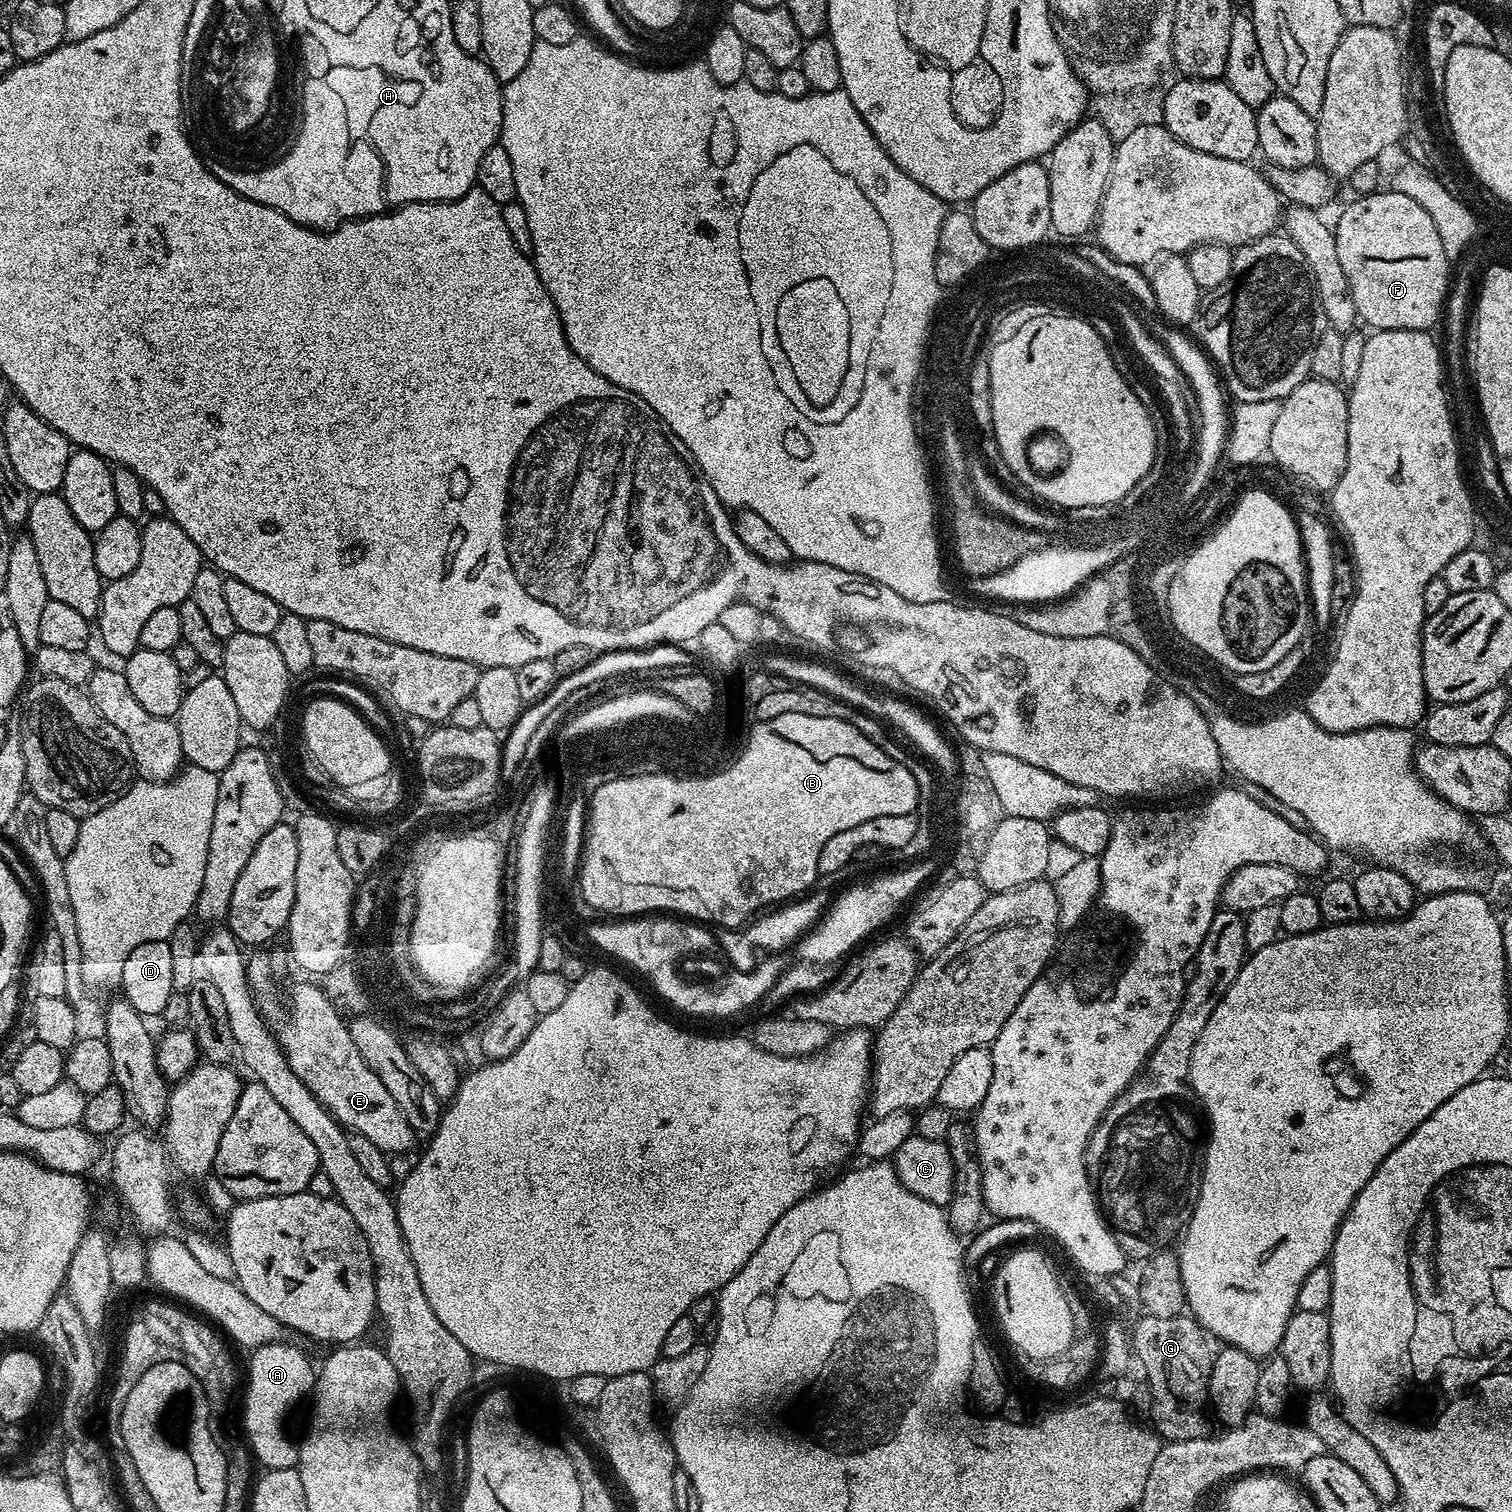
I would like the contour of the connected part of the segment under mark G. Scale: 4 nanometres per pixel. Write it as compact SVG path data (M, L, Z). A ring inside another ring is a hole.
M1181 1314L1170 1318L1142 1315L1132 1328L1130 1348L1135 1359L1144 1367L1152 1406L1151 1427L1165 1441L1193 1440L1209 1435L1210 1401L1208 1377L1212 1374L1213 1349L1208 1349L1206 1333L1191 1315Z

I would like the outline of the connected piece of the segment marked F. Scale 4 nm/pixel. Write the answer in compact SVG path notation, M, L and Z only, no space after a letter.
M1377 190L1356 198L1352 205L1334 224L1338 259L1342 261L1342 270L1346 270L1348 289L1356 307L1357 317L1369 324L1369 329L1385 332L1386 330L1414 330L1428 332L1439 325L1450 291L1448 264L1450 258L1442 250L1442 238L1438 238L1438 229L1430 214L1406 198L1406 194L1395 190Z

